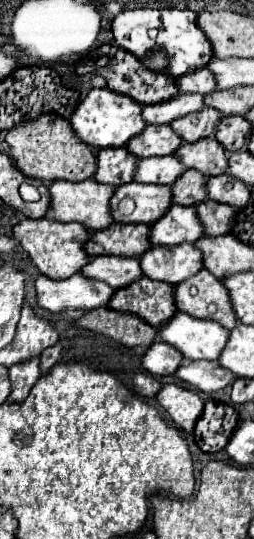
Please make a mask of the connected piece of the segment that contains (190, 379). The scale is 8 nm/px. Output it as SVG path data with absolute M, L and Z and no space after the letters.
M186 361L176 369L174 375L184 383L196 387L198 391L206 393L224 389L236 379L232 371L220 367L216 361Z

